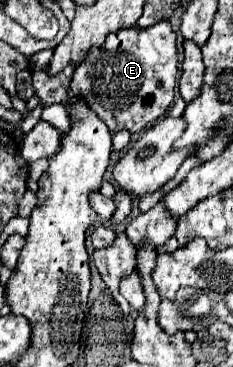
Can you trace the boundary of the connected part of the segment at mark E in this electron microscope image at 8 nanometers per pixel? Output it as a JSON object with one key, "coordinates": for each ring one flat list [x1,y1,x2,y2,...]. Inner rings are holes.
{"coordinates":[[169,20,143,30,125,28,107,36,103,48,91,48,87,60,75,68,69,96,83,96,97,116,111,128,139,132,167,112,175,96,177,46]]}

